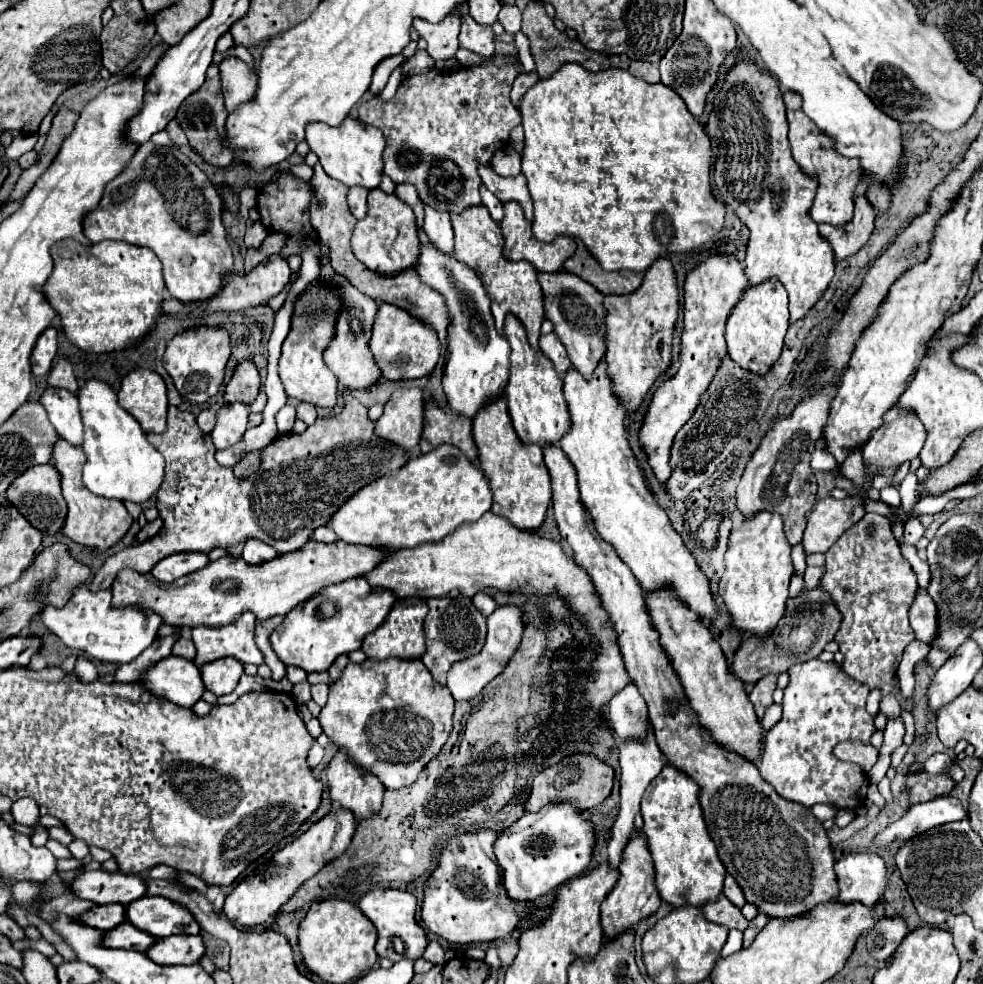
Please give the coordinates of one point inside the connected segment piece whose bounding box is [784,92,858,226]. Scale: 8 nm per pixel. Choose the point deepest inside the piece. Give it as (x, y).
(834, 203)

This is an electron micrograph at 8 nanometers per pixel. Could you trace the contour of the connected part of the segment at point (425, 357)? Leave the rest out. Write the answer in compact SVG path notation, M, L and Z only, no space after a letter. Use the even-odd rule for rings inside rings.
M382 304L378 308L368 346L374 354L374 362L380 368L382 380L416 380L422 376L430 376L442 352L440 340L430 326L392 304Z

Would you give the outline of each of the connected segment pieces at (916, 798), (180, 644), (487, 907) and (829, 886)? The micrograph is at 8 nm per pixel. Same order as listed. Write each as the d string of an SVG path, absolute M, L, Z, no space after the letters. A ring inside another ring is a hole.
M910 772L906 776L904 790L908 792L908 806L928 802L932 798L948 794L956 782L948 774L928 774L928 772Z
M188 634L180 636L180 640L176 642L176 646L172 648L172 654L174 656L180 656L180 658L186 658L186 660L194 660L196 656L196 648L194 648L194 642Z
M492 828L454 836L442 846L436 868L424 884L422 922L430 932L442 936L450 944L480 944L506 938L526 914L516 910L526 902L508 902L504 890L500 890L500 872L492 850L496 838L498 832Z
M544 446L544 462L552 478L552 504L560 536L572 546L576 562L584 566L592 578L614 630L618 632L626 670L648 704L656 744L668 758L668 764L688 774L700 786L700 806L708 834L718 846L718 856L724 862L726 872L736 878L746 902L754 904L758 912L768 918L792 918L810 912L820 902L836 902L836 860L822 822L812 814L808 814L808 822L798 822L796 816L804 810L800 804L778 796L760 776L756 764L722 750L698 724L696 714L686 702L680 680L676 680L676 674L668 664L668 656L658 644L658 634L652 628L640 584L620 560L614 546L600 538L580 500L572 462L558 446Z

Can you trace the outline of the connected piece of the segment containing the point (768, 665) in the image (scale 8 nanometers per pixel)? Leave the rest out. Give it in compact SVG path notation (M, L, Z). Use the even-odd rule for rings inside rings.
M820 588L802 590L798 598L788 600L784 618L766 640L750 636L740 644L734 662L730 666L730 672L746 684L756 684L766 674L782 674L788 672L788 668L794 664L818 658L824 646L832 642L836 630L840 628L840 620L842 620L840 612L836 612L832 600L828 598L828 594L824 594L824 590Z

